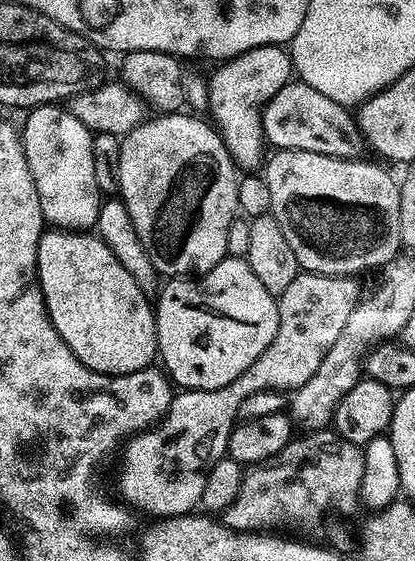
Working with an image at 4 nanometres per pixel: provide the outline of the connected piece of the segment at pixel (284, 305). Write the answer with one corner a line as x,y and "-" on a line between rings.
310,271
297,274
295,281
291,281
291,285
287,285
287,289
283,289
277,299
281,324
275,333
275,341
257,358
255,365
251,365
251,369
231,381
231,385
223,385
223,389
178,390
169,407
169,414
161,423
148,433
138,434
132,440
133,448
125,455
125,469
121,473
121,491
130,499
128,502
134,508
142,507
149,515
161,515
157,517
190,514
201,502
203,485
207,485
207,473
211,473
211,469
215,469
215,465
226,458
229,438
239,422
239,405
243,405
243,401
247,401
251,393
268,390
289,393
315,377
315,369
323,365
327,349
331,349
331,345
339,341
339,333
343,333
343,325
347,325
347,317
351,317
355,305
359,302
357,282
356,278
340,275
316,275

